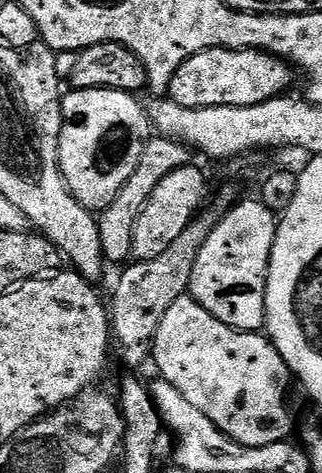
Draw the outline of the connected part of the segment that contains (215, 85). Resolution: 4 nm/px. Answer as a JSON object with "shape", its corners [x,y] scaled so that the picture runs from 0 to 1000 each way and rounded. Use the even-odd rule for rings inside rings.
{"shape":[[[665,101],[599,114],[537,156],[519,195],[525,209],[556,224],[646,228],[649,224],[798,224],[826,211],[848,211],[894,192],[910,144],[894,129],[839,110],[801,110],[783,101],[724,106]]]}

